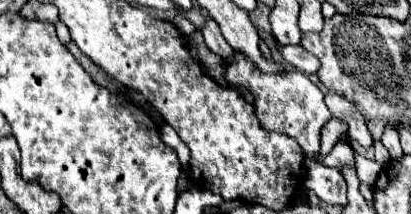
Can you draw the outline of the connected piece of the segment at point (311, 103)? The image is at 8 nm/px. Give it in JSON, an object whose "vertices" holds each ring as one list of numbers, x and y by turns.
{"vertices":[[236,53,234,63,228,65,226,77,232,85,242,85,254,95,256,117,266,131,286,133,296,139,304,155,312,161,320,161,320,129,332,117,324,103,324,93,300,71,288,71,288,75,262,75,254,71,252,63]]}

